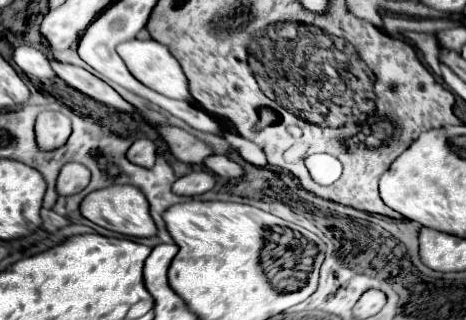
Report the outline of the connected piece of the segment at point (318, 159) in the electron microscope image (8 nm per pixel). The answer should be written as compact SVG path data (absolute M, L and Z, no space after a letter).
M311 154L305 158L305 166L317 184L333 184L341 176L341 164L331 154Z

